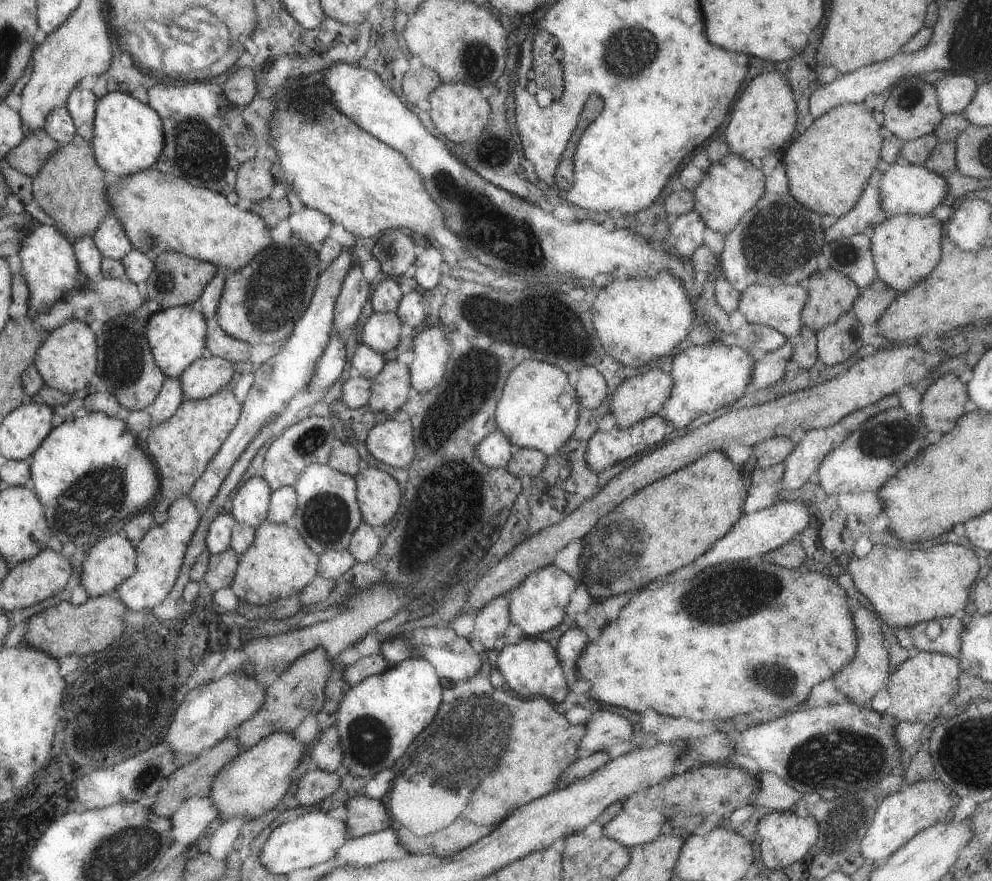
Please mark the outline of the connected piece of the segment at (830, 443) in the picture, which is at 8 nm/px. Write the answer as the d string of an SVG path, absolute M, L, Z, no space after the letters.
M896 394L885 396L874 404L847 414L832 426L827 426L823 429L808 429L804 432L802 440L794 446L793 451L782 461L781 464L784 467L784 472L777 485L780 489L789 491L799 489L803 484L808 482L809 476L817 471L821 460L824 460L824 457L832 448L837 447L850 433L853 433L861 424L864 424L865 420L871 419L871 416L877 415L879 412L895 409L899 406L900 401Z

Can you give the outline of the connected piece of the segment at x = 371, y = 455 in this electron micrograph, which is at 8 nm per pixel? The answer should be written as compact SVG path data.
M394 416L386 417L369 428L363 449L370 460L379 460L391 468L405 468L415 454L411 424L397 421Z

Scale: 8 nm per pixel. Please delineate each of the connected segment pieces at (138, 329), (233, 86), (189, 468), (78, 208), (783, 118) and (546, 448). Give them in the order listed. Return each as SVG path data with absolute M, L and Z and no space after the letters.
M131 312L111 318L97 328L95 374L104 383L105 392L113 394L117 404L129 412L141 412L149 406L166 379L157 368L143 334L146 319Z
M248 67L231 70L221 79L221 90L226 100L237 107L245 107L256 92L254 71Z
M219 389L211 396L197 400L181 401L175 412L161 424L144 433L145 452L155 464L158 475L157 501L147 511L153 517L152 526L161 524L171 503L187 494L209 459L217 452L225 437L231 432L240 414L241 404L229 389Z
M74 134L69 144L47 156L39 172L31 178L31 196L37 206L55 222L55 228L69 242L79 240L85 234L92 234L101 219L110 212L105 200L104 173L95 164L90 142Z
M765 72L755 76L733 102L721 136L709 140L709 144L703 148L709 162L719 162L729 153L733 153L749 162L758 163L763 157L767 158L784 148L795 130L793 124L797 117L793 100L795 99L789 82L785 82L785 78L777 72Z
M521 362L509 371L494 408L494 423L514 449L535 449L551 458L575 430L580 409L594 409L603 402L607 389L601 374L591 365L578 370L575 388L567 383L565 372L543 362Z

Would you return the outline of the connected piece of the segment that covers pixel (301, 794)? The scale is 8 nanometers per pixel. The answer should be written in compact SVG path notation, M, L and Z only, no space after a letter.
M313 769L296 780L293 796L299 806L313 806L333 794L339 783L340 778L335 773Z

